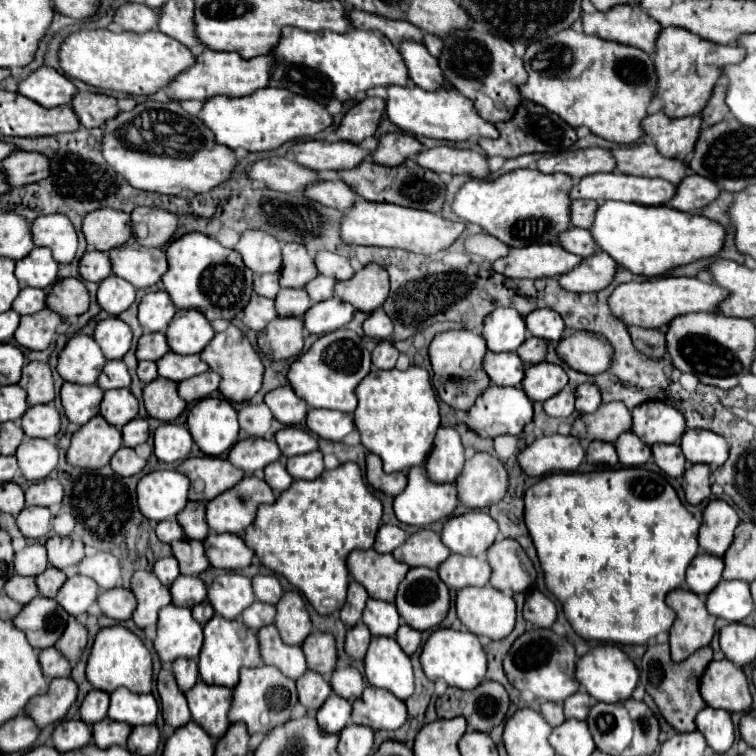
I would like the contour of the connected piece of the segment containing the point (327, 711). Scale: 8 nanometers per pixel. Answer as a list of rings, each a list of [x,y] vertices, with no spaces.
[[[332,694],[328,696],[328,700],[320,706],[318,710],[318,724],[322,730],[326,732],[332,732],[332,734],[338,734],[348,722],[350,722],[350,702]]]

